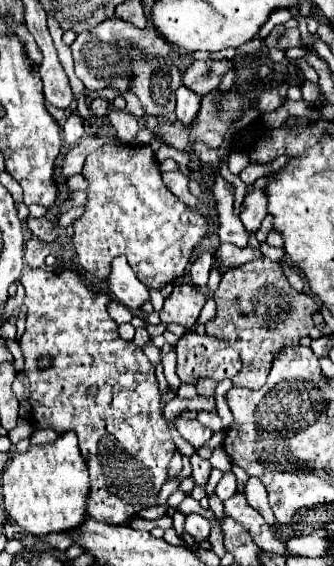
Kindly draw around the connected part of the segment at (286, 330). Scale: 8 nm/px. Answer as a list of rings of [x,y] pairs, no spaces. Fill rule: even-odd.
[[[267,256],[255,258],[243,266],[229,268],[221,276],[221,284],[213,294],[217,302],[217,316],[209,320],[207,334],[225,340],[233,350],[239,352],[243,368],[233,378],[233,386],[243,386],[259,390],[265,386],[269,366],[273,364],[273,354],[281,346],[295,346],[313,328],[311,314],[317,304],[311,296],[295,292],[281,266]]]

